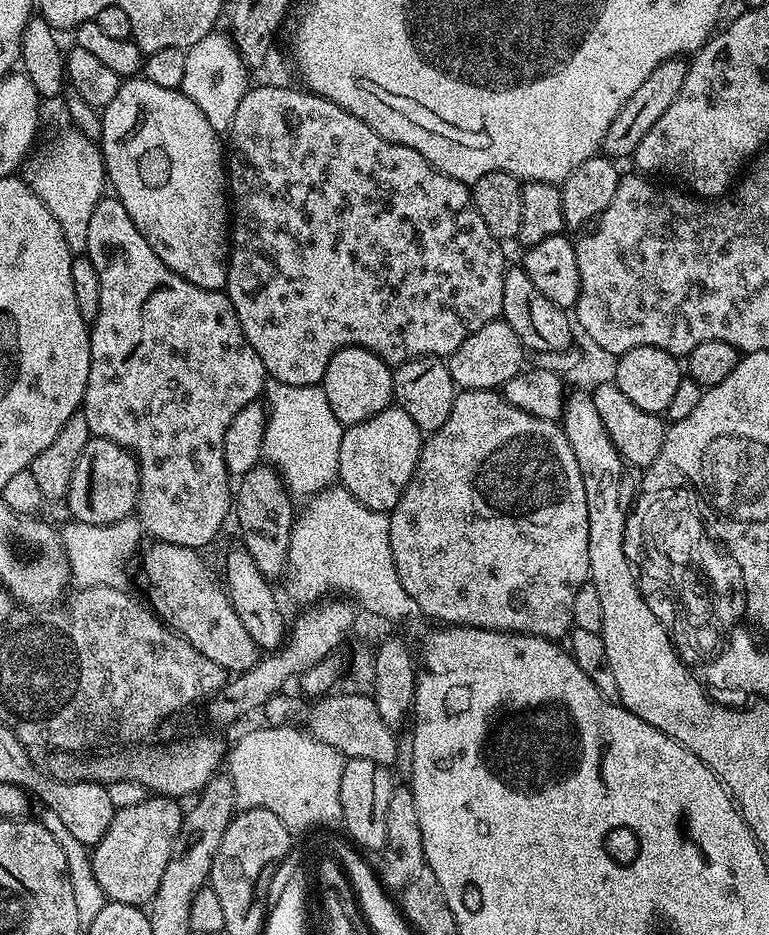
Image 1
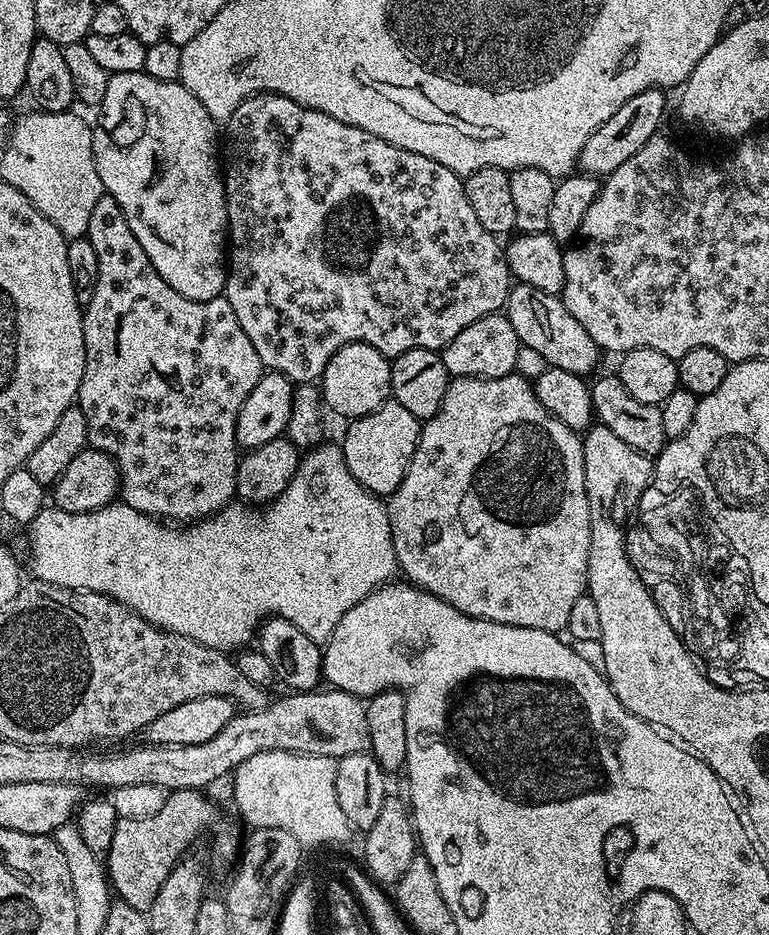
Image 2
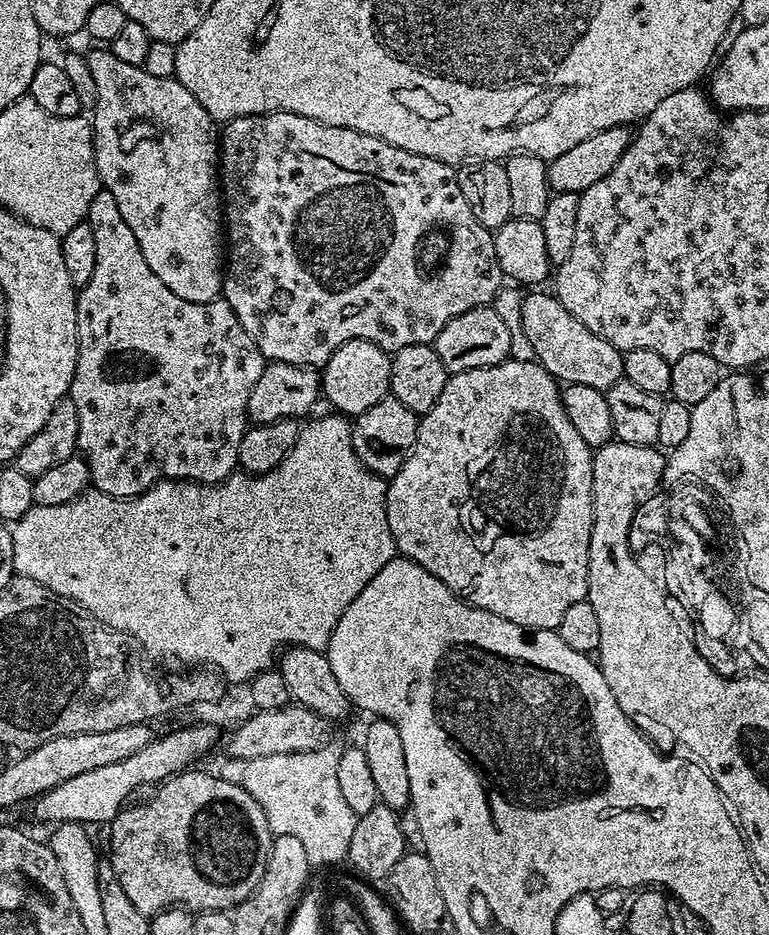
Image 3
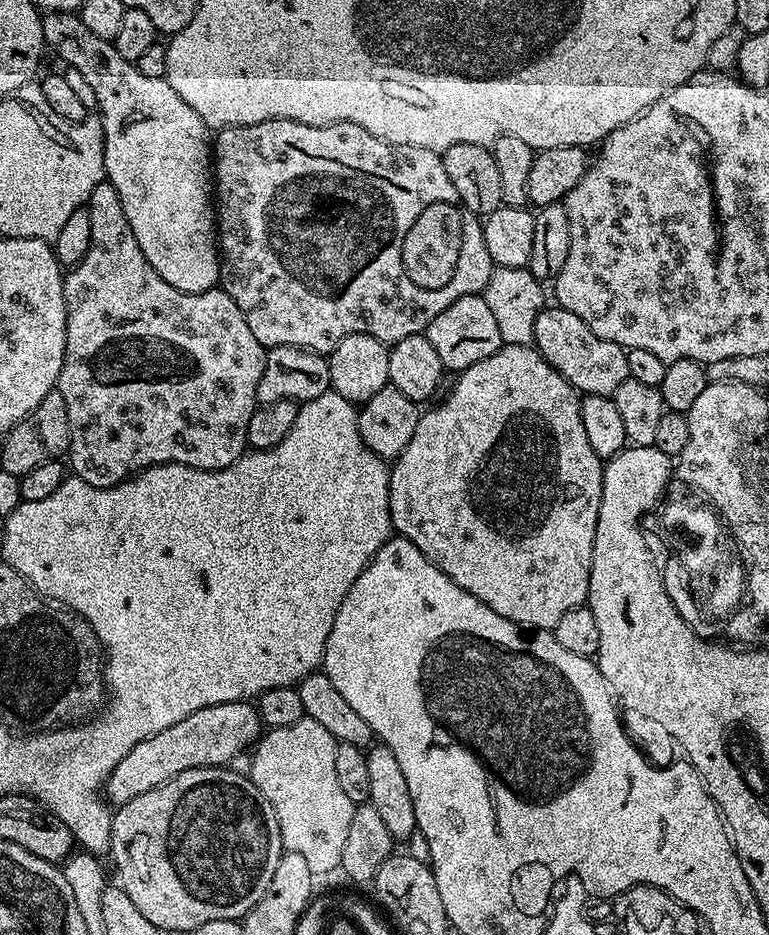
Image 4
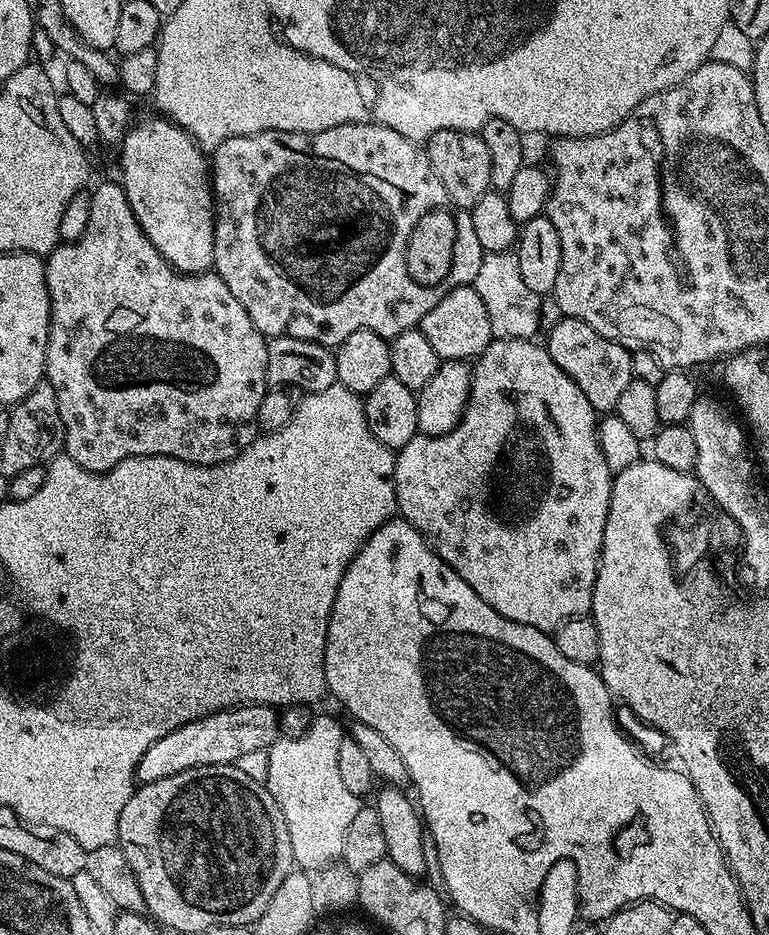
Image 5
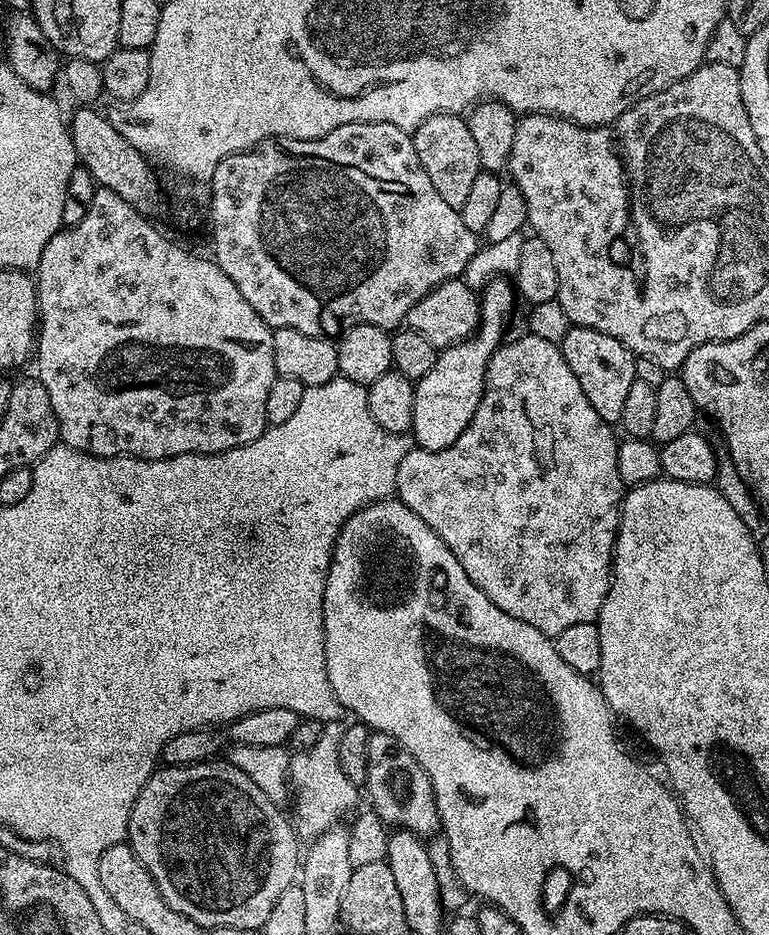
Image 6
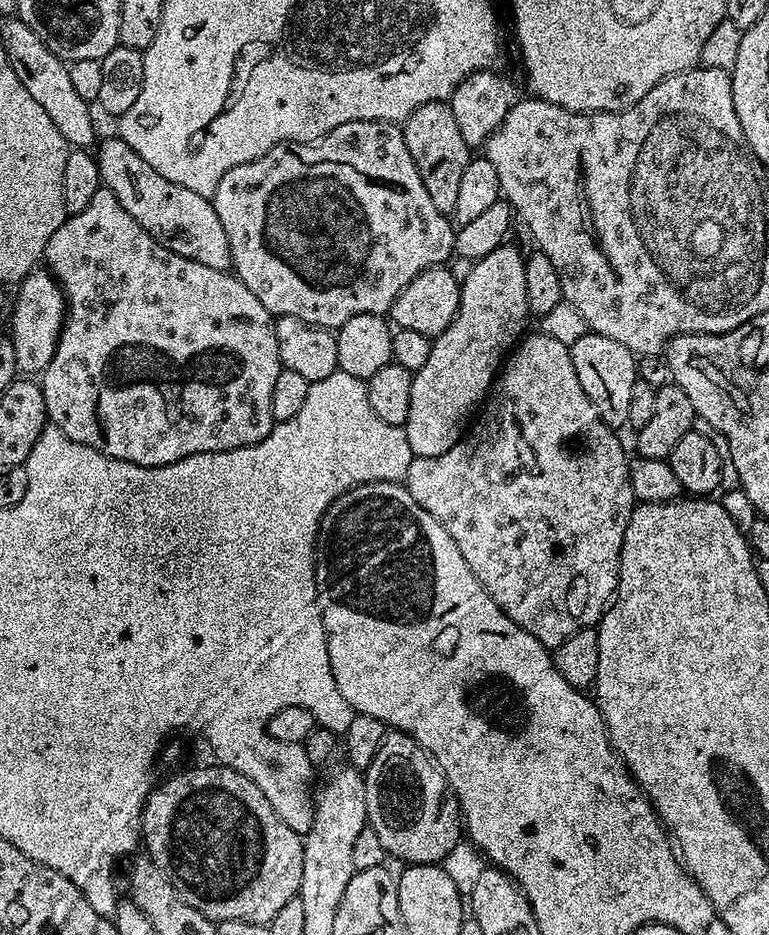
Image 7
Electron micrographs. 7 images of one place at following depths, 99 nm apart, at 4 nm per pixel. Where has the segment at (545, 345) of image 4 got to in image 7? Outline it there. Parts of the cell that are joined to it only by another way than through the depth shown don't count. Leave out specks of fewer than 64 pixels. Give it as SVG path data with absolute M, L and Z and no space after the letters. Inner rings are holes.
M591 330L585 332L578 342L570 345L574 370L578 374L578 382L582 382L582 390L586 390L586 398L598 410L602 422L613 430L620 430L628 424L630 414L630 393L634 390L634 382L638 378L638 360L634 353L622 342L614 342L614 338L606 338Z

